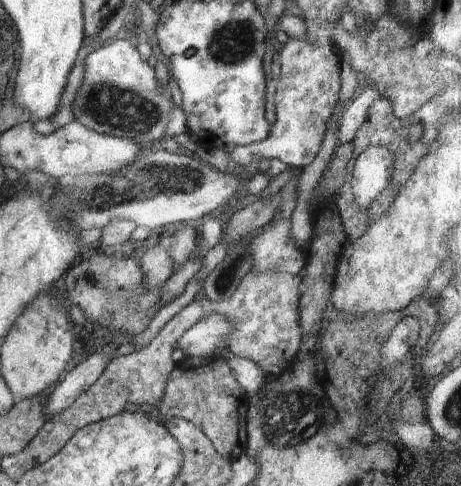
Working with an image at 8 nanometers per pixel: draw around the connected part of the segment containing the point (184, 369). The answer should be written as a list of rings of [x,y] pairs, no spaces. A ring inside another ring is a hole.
[[[212,354],[210,357],[185,356],[176,362],[157,407],[164,420],[163,424],[175,418],[195,424],[212,441],[217,453],[230,462],[235,461],[246,450],[246,410],[249,409],[246,404],[246,394],[244,390],[240,390],[234,372],[228,368],[228,361],[218,354]]]

